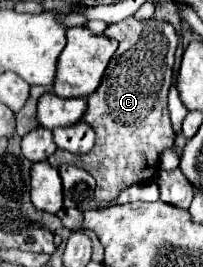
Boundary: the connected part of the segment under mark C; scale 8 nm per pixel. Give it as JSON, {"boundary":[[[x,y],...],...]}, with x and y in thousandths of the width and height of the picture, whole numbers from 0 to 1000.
{"boundary":[[[660,60],[611,67],[571,90],[532,90],[512,112],[512,135],[581,150],[581,187],[562,217],[542,225],[542,247],[522,255],[522,277],[502,292],[502,315],[463,352],[424,367],[433,412],[414,427],[414,457],[473,487],[473,539],[433,577],[355,577],[315,562],[276,562],[236,607],[256,622],[305,622],[305,614],[365,614],[404,637],[433,637],[473,667],[473,749],[493,764],[542,764],[581,742],[581,727],[680,682],[719,682],[759,667],[759,622],[778,629],[788,577],[808,554],[857,539],[857,487],[837,464],[837,427],[828,427],[828,330],[847,315],[857,285],[857,195],[877,172],[877,135],[867,112],[837,82],[818,75],[670,75]]]}

